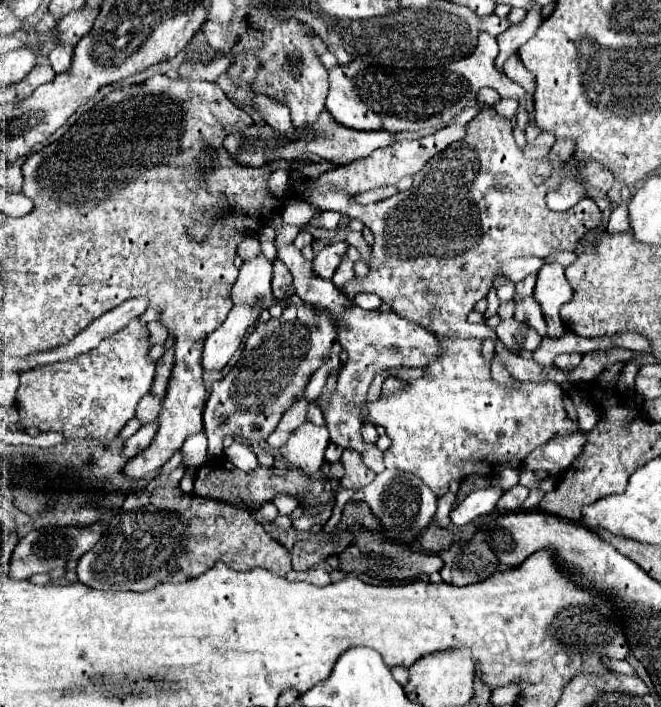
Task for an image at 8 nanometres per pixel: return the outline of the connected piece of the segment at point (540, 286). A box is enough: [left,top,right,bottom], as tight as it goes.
[534,264,572,338]

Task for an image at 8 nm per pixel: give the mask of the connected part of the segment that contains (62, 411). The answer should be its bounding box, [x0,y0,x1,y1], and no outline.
[14,320,156,442]

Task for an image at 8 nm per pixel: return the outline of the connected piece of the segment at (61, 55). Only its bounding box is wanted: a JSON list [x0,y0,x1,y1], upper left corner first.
[50,44,74,72]

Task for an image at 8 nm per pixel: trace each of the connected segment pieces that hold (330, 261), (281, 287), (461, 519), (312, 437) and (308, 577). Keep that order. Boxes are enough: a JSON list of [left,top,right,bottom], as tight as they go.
[[314,240,348,278],[272,260,294,300],[450,486,502,526],[280,422,330,476],[286,568,330,586]]

